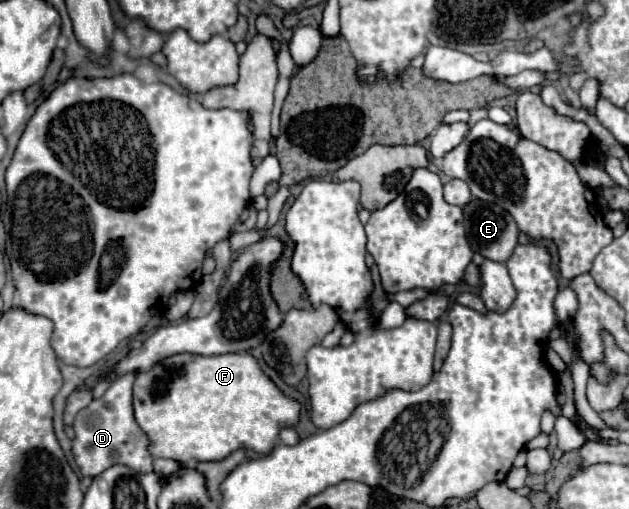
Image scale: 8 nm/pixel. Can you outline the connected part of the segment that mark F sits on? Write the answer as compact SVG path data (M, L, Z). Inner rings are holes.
M183 352L157 362L147 372L137 374L133 386L133 408L137 422L145 428L145 432L149 432L149 440L153 440L153 448L149 448L153 456L187 464L193 460L217 462L239 448L249 448L263 456L271 454L279 440L279 432L299 424L301 402L285 396L251 354L199 356Z

